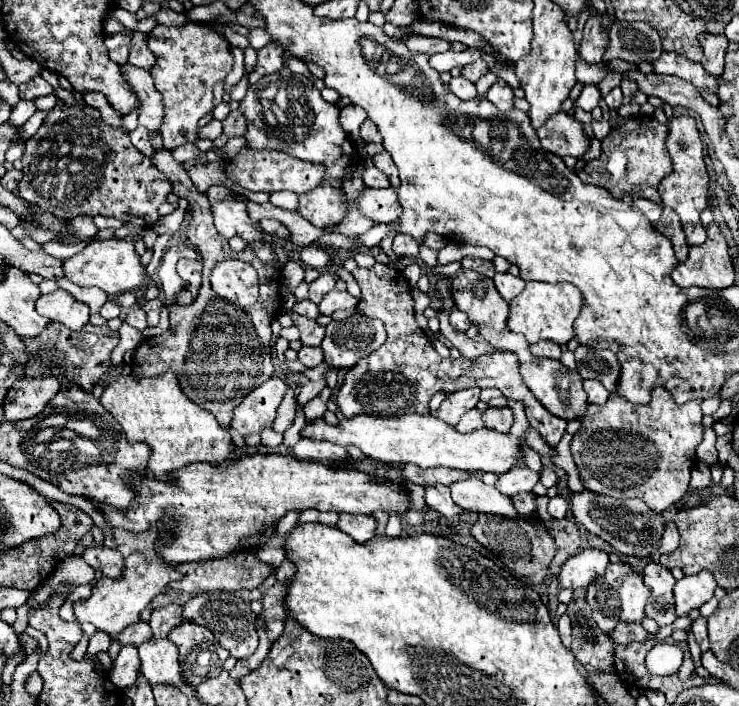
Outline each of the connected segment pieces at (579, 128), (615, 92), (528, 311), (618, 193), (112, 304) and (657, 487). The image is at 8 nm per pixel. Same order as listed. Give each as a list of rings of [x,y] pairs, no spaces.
[[[557,112],[551,116],[537,130],[537,136],[541,140],[541,146],[559,158],[581,158],[589,148],[589,138],[583,132],[583,124],[569,112]]]
[[[619,86],[613,88],[603,100],[607,102],[607,106],[609,106],[611,110],[619,110],[619,106],[621,106],[621,102],[623,102],[623,92],[621,92],[621,88],[619,88]]]
[[[527,282],[525,290],[509,302],[509,318],[507,326],[511,332],[523,334],[529,344],[551,340],[557,344],[567,344],[573,336],[573,322],[579,316],[581,308],[585,304],[583,294],[573,284],[545,284],[545,282]]]
[[[637,116],[629,120],[627,124],[609,132],[609,136],[601,142],[599,164],[597,160],[591,162],[583,170],[579,170],[577,176],[587,184],[607,188],[611,194],[615,194],[615,198],[621,198],[629,192],[633,196],[643,196],[661,204],[657,186],[673,170],[671,156],[665,148],[667,130],[669,128],[665,124],[659,124],[653,116]]]
[[[111,298],[111,300],[107,300],[105,302],[105,306],[101,308],[101,312],[99,312],[103,318],[107,318],[107,320],[111,320],[111,318],[117,318],[117,316],[121,316],[121,306]]]
[[[655,388],[651,404],[631,404],[619,394],[611,394],[603,406],[589,404],[587,416],[581,420],[581,428],[573,436],[571,454],[577,464],[581,482],[591,492],[607,494],[613,498],[641,498],[651,510],[663,512],[675,506],[687,490],[691,468],[697,462],[695,448],[703,440],[703,412],[699,400],[677,404],[665,388]]]

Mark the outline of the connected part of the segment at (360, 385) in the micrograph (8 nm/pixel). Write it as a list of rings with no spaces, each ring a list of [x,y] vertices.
[[[375,264],[371,270],[357,266],[353,270],[355,280],[361,286],[361,296],[359,302],[355,306],[355,310],[359,314],[367,314],[369,318],[379,318],[385,328],[387,328],[387,340],[381,346],[379,354],[371,354],[367,356],[365,364],[355,364],[349,368],[349,372],[345,374],[345,380],[337,392],[337,406],[339,410],[349,418],[349,416],[357,416],[357,414],[367,414],[367,416],[403,416],[403,414],[429,414],[429,400],[435,392],[445,390],[445,392],[455,392],[459,388],[471,388],[471,386],[479,386],[479,388],[497,388],[503,392],[505,398],[511,400],[519,400],[525,404],[525,412],[529,416],[529,424],[543,434],[543,438],[551,444],[557,446],[559,440],[565,434],[567,428],[567,420],[559,420],[557,416],[551,416],[551,412],[547,412],[539,400],[535,400],[535,396],[531,396],[531,390],[527,388],[527,384],[521,380],[519,374],[519,360],[513,352],[493,352],[493,354],[485,354],[479,358],[441,358],[433,344],[429,342],[427,334],[419,328],[417,320],[415,320],[415,310],[413,310],[413,298],[411,298],[411,288],[405,280],[405,276],[385,264]]]

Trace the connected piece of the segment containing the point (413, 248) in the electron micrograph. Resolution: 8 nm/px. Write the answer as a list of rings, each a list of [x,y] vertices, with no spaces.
[[[397,234],[397,236],[395,236],[395,242],[393,242],[393,252],[395,252],[397,256],[417,258],[417,256],[419,256],[419,242],[413,240],[413,238],[407,236],[407,234]]]

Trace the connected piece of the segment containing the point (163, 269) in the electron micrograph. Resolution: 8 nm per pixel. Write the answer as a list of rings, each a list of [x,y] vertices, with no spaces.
[[[175,244],[175,246],[165,250],[165,254],[161,258],[159,272],[157,272],[159,278],[161,278],[161,288],[165,292],[165,300],[163,300],[165,306],[177,304],[177,296],[185,288],[185,280],[181,280],[181,276],[175,272],[175,264],[177,264],[179,258],[195,260],[197,252],[187,244]]]

